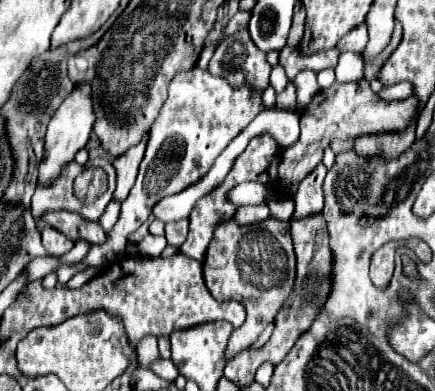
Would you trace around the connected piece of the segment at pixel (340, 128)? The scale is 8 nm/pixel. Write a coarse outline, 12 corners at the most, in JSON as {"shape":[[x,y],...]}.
{"shape":[[367,80],[335,82],[301,114],[279,190],[295,196],[333,140],[403,132],[415,96],[383,100]]}

